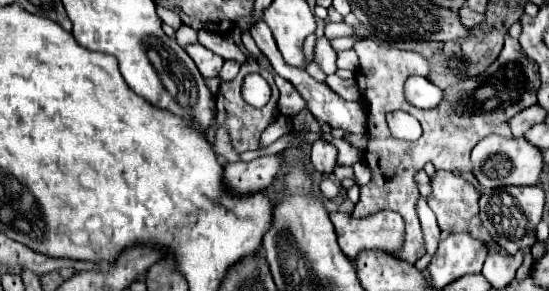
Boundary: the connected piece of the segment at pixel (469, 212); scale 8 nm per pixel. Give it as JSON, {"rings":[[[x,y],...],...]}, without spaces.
{"rings":[[[436,171],[434,177],[432,177],[432,181],[430,181],[430,185],[432,185],[432,193],[428,195],[428,205],[430,205],[430,209],[438,217],[440,231],[468,233],[470,237],[478,239],[482,245],[486,245],[486,247],[492,247],[494,245],[494,249],[500,255],[510,257],[502,247],[498,247],[492,241],[492,237],[488,235],[488,231],[480,225],[480,219],[478,219],[478,199],[480,199],[480,193],[478,193],[478,189],[472,183],[468,183],[468,181],[464,181],[464,179],[456,177],[456,175],[452,175],[450,171]]]}

